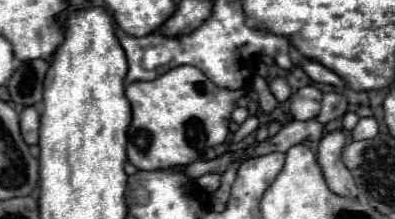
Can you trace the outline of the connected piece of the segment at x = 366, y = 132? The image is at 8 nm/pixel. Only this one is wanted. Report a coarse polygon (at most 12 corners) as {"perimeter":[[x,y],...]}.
{"perimeter":[[361,118],[351,134],[353,140],[375,138],[375,118]]}

